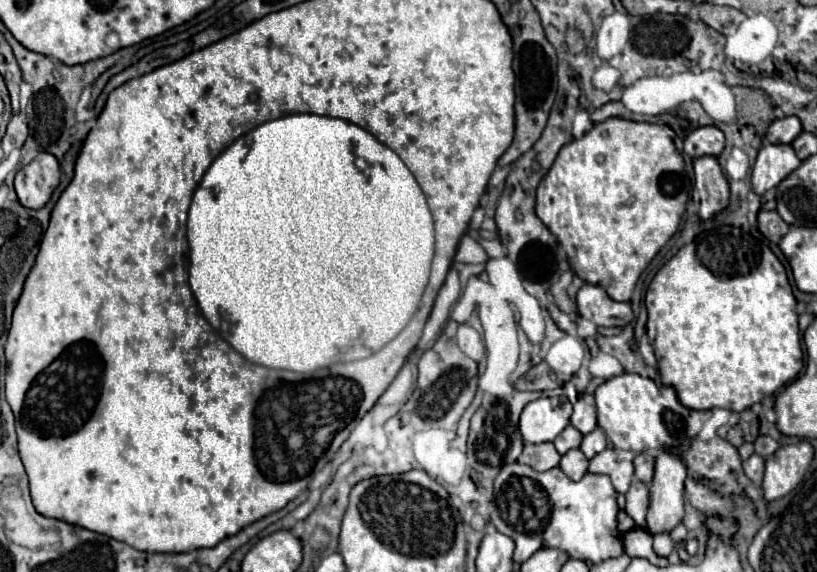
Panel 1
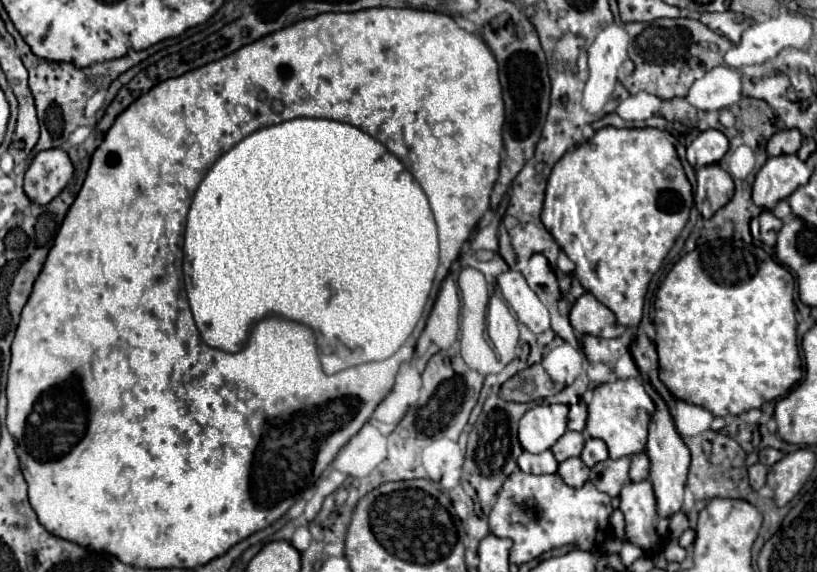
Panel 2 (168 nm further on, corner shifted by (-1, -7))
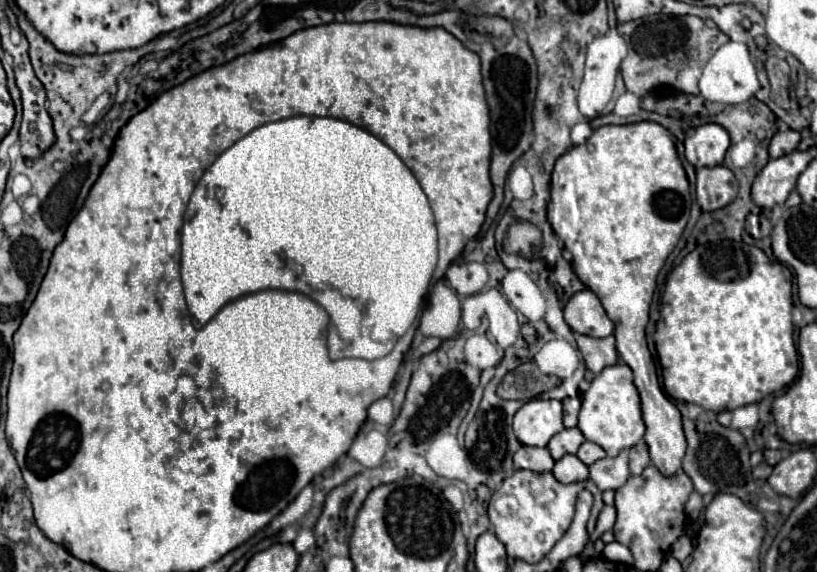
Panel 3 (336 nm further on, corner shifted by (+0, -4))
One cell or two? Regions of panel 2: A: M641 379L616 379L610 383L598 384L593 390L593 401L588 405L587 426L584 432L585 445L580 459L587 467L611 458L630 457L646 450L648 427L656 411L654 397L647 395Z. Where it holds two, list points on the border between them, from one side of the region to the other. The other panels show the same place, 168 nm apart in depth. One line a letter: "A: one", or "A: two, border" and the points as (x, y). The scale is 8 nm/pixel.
A: two, border (586, 436), (599, 438), (606, 445), (609, 457)

